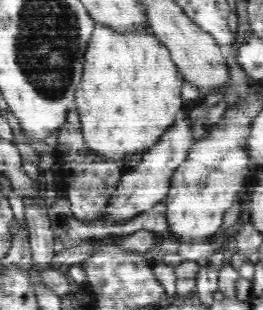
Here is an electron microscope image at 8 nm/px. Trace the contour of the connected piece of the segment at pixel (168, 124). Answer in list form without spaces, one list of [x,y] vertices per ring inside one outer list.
[[[97,24],[85,53],[85,63],[82,79],[76,86],[74,96],[75,110],[78,111],[84,143],[87,144],[94,153],[97,153],[98,157],[119,163],[123,158],[129,160],[129,158],[133,158],[133,156],[144,155],[149,149],[152,149],[157,142],[161,141],[161,138],[166,135],[165,132],[167,132],[169,128],[172,128],[173,124],[177,122],[177,118],[181,120],[182,114],[179,114],[179,112],[181,112],[183,104],[181,104],[181,98],[179,98],[179,96],[181,96],[181,85],[185,80],[179,75],[178,69],[171,61],[169,49],[167,49],[164,44],[161,44],[159,39],[151,32],[123,34],[111,30],[109,27]]]

